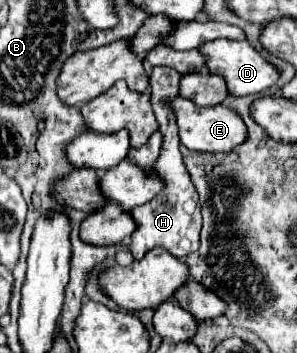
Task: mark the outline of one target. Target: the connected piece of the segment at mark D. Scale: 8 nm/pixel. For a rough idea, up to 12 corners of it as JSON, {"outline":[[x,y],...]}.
{"outline":[[248,40],[198,50],[234,96],[260,94],[280,78]]}

